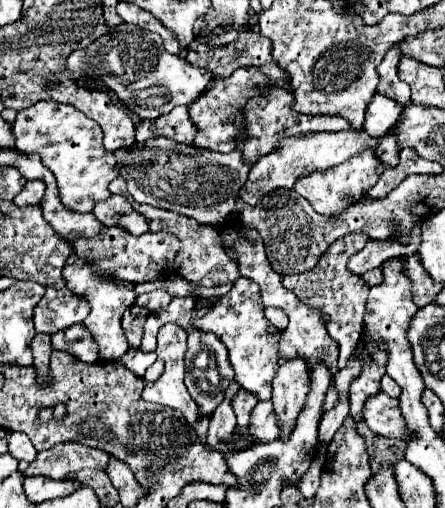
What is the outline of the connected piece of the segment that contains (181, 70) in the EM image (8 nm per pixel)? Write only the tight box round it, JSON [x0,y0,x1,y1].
[67,23,211,119]

